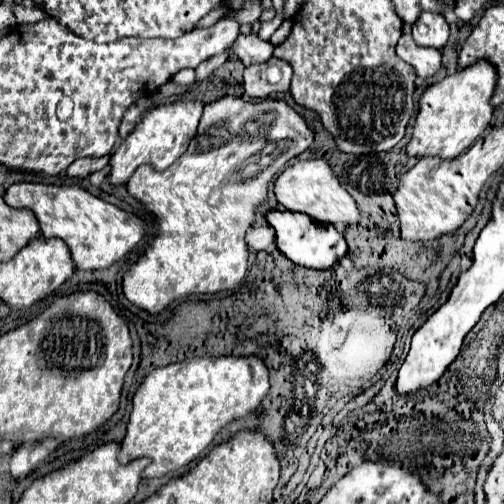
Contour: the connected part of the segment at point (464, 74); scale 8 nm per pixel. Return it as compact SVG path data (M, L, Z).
M480 60L434 86L426 88L418 102L418 116L414 120L414 132L406 146L410 158L438 156L440 160L454 160L468 150L476 138L480 138L492 118L490 98L496 88L496 68Z

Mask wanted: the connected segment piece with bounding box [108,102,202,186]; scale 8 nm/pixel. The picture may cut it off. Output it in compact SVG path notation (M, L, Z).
M172 102L166 106L152 108L144 114L142 122L120 142L118 150L110 154L110 172L108 180L112 186L126 184L126 180L134 174L134 170L140 164L152 166L156 172L166 170L178 156L182 156L190 144L190 140L196 136L196 128L202 116L202 104L200 102Z

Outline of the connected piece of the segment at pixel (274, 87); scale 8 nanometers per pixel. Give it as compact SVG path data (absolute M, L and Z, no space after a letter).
M272 58L264 64L254 64L244 70L244 90L250 98L270 98L278 92L288 92L292 68L284 60Z

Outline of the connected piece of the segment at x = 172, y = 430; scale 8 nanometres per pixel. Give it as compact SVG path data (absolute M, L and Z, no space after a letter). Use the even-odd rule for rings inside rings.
M222 356L222 358L190 358L184 362L176 362L164 368L158 368L150 372L140 388L136 390L132 398L132 414L126 426L126 436L120 442L118 460L120 464L128 464L136 458L150 458L152 462L144 468L142 478L160 478L168 472L180 470L188 466L192 460L200 456L208 448L208 444L214 440L218 430L226 424L230 424L236 418L244 418L256 406L260 400L268 394L268 370L264 362L256 356L248 358L234 358L234 356Z

